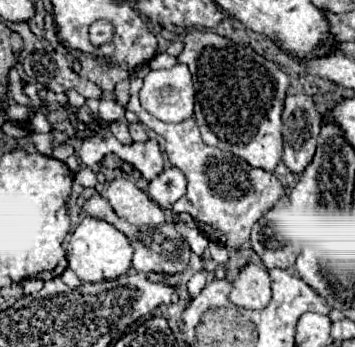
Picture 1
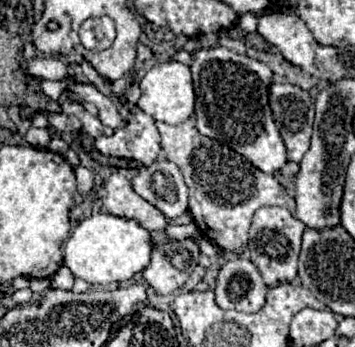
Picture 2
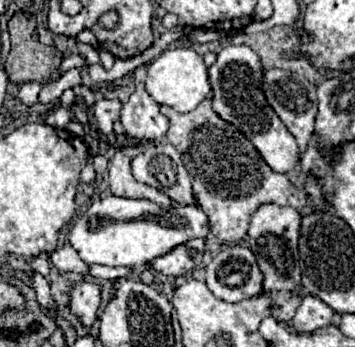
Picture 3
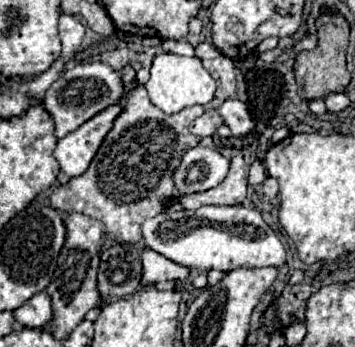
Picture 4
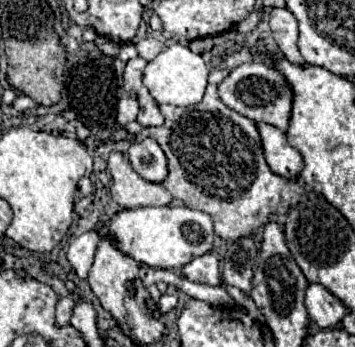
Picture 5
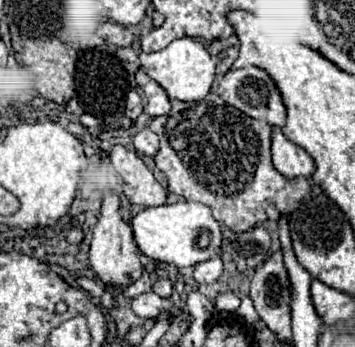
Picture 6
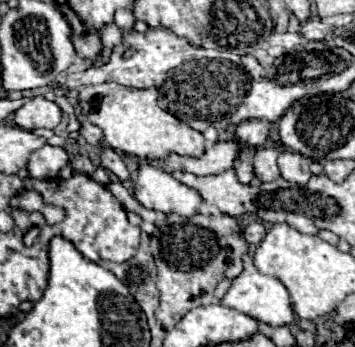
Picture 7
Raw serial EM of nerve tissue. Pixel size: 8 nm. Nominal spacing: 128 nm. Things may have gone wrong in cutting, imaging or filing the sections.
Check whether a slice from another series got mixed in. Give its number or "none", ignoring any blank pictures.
7

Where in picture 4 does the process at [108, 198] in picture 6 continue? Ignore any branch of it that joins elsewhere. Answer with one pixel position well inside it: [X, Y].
[216, 325]

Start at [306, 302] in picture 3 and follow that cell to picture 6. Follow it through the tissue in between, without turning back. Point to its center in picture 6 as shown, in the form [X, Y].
[334, 307]

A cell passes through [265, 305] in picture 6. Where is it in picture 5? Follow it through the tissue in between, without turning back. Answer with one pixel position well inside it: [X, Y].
[279, 286]

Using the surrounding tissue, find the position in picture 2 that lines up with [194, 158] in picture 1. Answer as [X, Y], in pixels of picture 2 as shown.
[191, 161]

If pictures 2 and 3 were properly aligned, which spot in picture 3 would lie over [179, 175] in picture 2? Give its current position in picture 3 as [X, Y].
[184, 165]

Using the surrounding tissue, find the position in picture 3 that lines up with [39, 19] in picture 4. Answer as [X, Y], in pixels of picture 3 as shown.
[323, 17]

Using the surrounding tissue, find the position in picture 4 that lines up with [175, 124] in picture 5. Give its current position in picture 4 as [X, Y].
[179, 124]

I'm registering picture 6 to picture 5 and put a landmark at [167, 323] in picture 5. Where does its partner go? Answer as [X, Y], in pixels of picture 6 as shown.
[166, 321]

